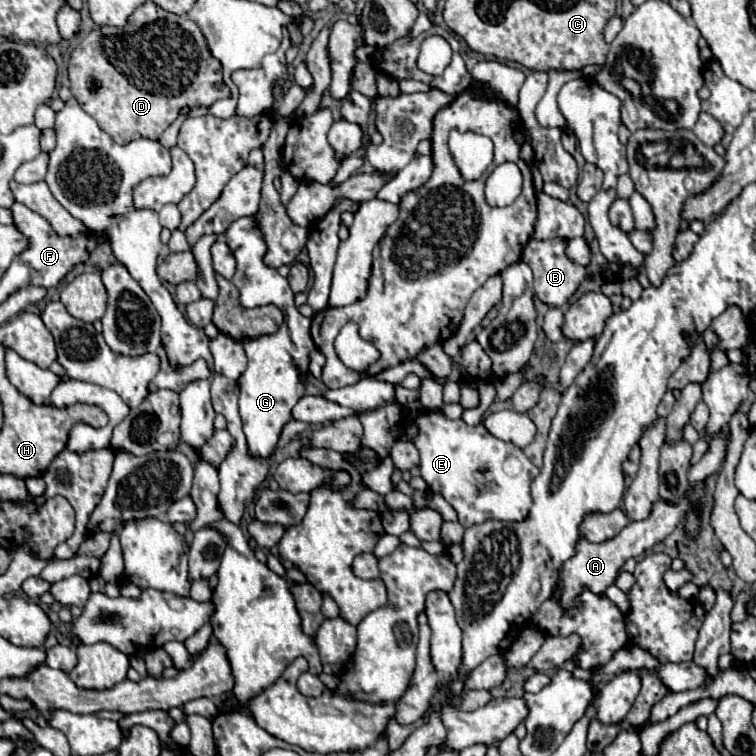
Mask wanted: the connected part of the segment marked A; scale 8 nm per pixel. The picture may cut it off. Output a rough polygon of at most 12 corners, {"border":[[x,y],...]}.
{"border":[[657,501],[601,545],[581,539],[561,567],[559,605],[577,607],[583,591],[605,595],[631,557],[645,555],[681,523]]}

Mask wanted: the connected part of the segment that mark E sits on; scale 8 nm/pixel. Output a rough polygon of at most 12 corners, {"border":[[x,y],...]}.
{"border":[[441,411],[413,423],[421,477],[463,527],[521,521],[539,469]]}

